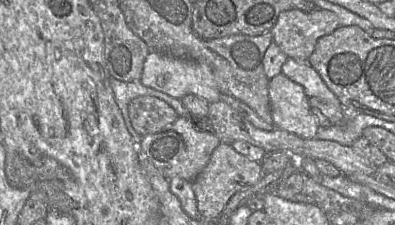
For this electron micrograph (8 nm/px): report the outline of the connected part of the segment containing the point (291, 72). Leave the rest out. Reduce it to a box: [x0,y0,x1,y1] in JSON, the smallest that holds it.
[281,58,341,106]

